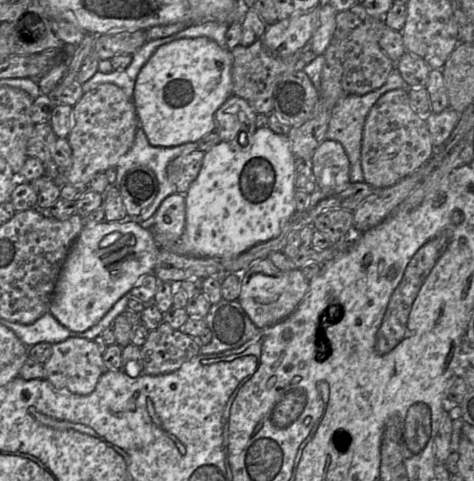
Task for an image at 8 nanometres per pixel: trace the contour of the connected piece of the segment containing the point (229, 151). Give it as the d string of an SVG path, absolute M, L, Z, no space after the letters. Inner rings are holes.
M267 126L256 128L253 133L251 146L241 146L238 135L232 141L220 141L204 153L203 162L197 178L192 182L188 191L184 194L186 204L186 220L184 231L180 237L185 245L185 255L210 257L213 259L233 258L251 247L278 237L288 218L297 211L295 208L295 157L291 151L290 141L287 135L274 133Z

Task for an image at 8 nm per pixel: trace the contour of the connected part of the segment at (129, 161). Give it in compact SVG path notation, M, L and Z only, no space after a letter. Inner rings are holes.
M141 126L137 128L133 145L116 165L116 181L111 185L119 188L128 169L136 165L144 165L155 173L158 181L158 193L149 207L137 217L128 216L128 220L136 221L141 226L151 229L151 219L162 201L167 196L177 193L174 184L168 178L167 166L173 159L192 152L193 143L188 142L174 147L154 147L148 142Z

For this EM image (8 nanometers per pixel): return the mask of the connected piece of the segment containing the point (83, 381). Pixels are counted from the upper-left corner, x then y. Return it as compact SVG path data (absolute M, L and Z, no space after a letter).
M69 337L66 340L52 345L52 354L43 363L44 379L60 390L66 390L76 395L88 395L94 391L105 366L102 354L93 340Z

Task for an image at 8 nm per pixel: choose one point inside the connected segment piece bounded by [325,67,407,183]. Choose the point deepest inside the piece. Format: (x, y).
(348, 117)

